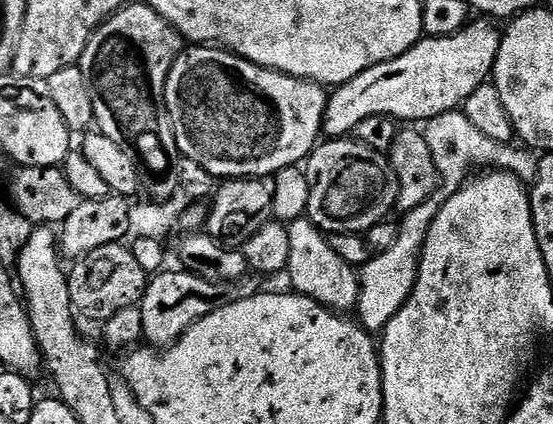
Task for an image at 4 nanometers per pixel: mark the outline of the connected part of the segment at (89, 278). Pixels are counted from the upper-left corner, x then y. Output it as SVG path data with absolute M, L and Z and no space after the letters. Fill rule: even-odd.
M116 242L103 248L95 248L95 252L76 259L68 271L69 295L74 311L81 314L89 322L103 324L120 312L122 308L138 305L145 289L149 286L150 275L143 272L142 266L135 260L132 249L128 245Z

